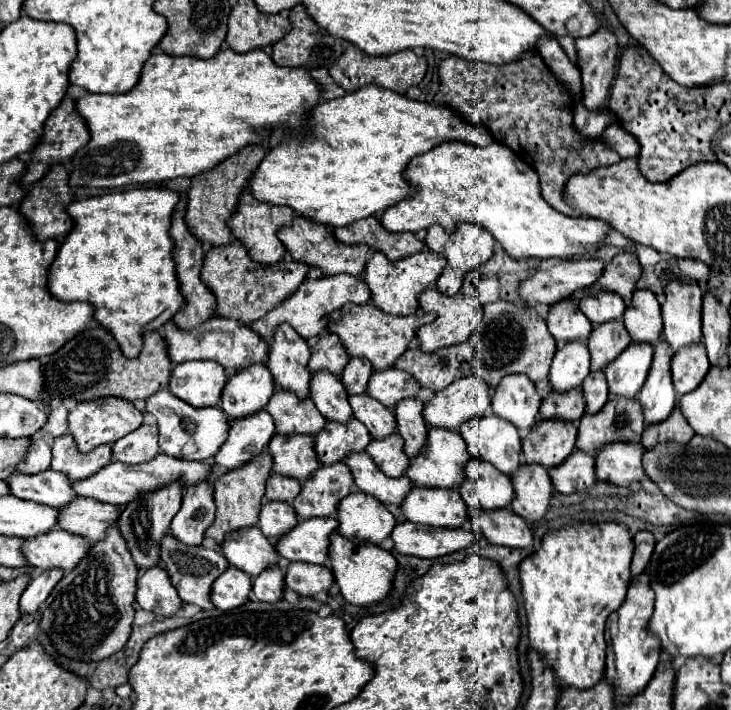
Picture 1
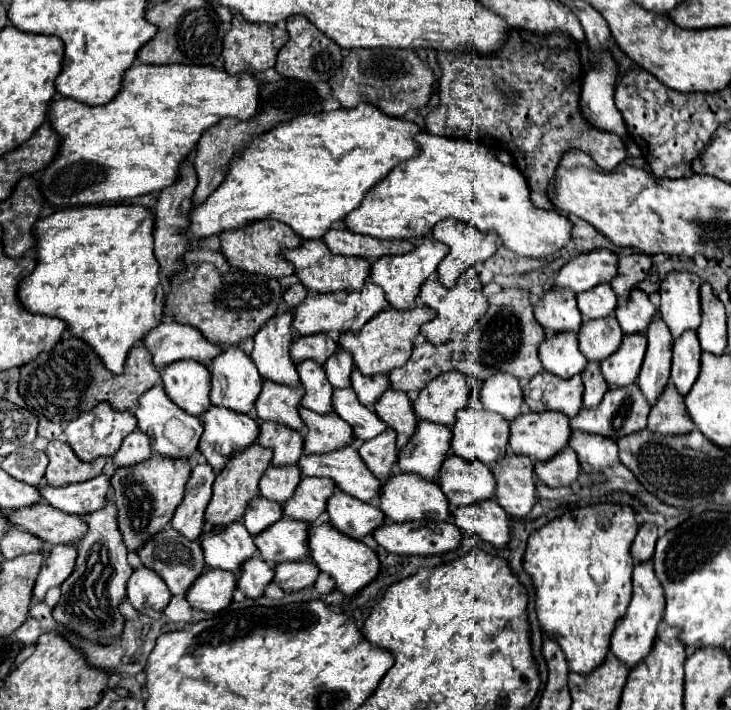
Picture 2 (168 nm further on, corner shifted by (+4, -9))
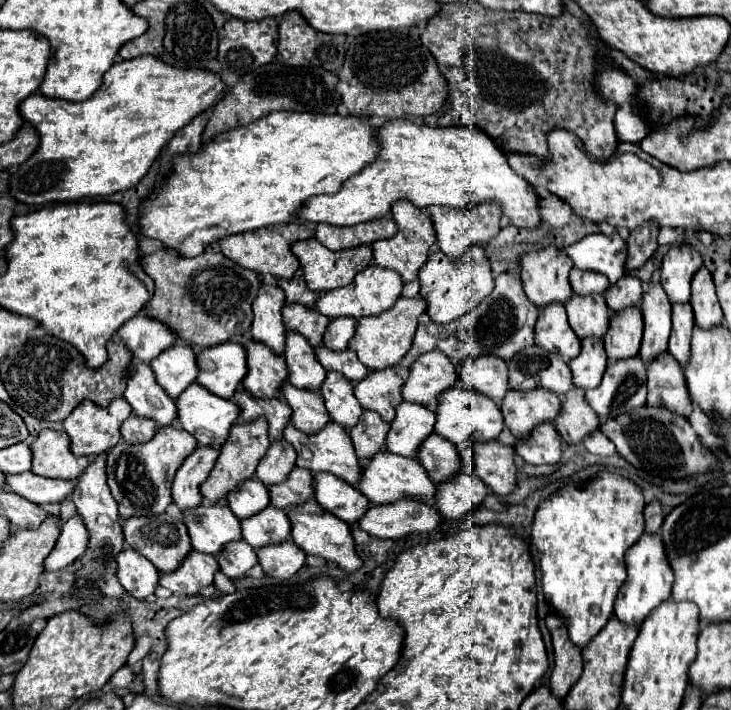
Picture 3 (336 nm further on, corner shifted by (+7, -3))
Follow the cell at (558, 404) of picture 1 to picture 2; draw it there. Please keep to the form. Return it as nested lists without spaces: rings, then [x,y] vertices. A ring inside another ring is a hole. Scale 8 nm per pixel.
[[[546,370],[536,374],[524,388],[524,400],[532,412],[564,412],[574,418],[582,408],[584,384],[582,376],[576,374],[570,380],[562,380]]]

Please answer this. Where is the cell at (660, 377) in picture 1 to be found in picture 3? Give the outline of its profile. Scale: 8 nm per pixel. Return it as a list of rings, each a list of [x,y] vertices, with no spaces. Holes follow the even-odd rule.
[[[651,282],[649,288],[643,292],[643,344],[641,344],[641,358],[649,364],[655,356],[667,350],[667,340],[671,332],[671,302],[665,294],[661,282]]]

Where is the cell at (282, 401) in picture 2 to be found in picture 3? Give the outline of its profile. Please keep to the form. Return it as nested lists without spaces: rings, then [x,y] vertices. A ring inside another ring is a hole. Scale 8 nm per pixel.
[[[249,340],[245,344],[249,374],[245,374],[245,390],[257,398],[275,398],[279,396],[281,382],[287,380],[287,364],[283,354],[273,354],[269,346]]]

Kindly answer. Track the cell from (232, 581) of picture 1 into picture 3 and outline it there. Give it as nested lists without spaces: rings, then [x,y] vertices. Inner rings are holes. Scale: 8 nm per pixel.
[[[191,550],[179,566],[179,570],[159,574],[159,584],[179,596],[193,596],[199,588],[213,584],[213,574],[219,570],[215,556]]]

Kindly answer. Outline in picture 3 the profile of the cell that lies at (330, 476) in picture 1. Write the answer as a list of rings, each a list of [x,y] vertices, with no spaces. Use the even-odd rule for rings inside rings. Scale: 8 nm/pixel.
[[[295,466],[285,482],[277,486],[269,486],[269,496],[271,496],[271,504],[281,510],[301,504],[313,498],[313,474],[305,468]]]

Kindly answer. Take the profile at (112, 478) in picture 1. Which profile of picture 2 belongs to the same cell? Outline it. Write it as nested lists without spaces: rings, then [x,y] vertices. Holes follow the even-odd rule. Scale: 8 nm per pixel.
[[[104,474],[80,484],[66,484],[60,488],[52,486],[40,488],[40,494],[48,504],[78,516],[92,514],[104,508],[104,504],[108,502],[108,492],[110,492],[110,476]]]

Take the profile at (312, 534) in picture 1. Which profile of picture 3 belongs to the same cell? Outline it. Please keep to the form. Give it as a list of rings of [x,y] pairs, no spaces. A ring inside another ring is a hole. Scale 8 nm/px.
[[[267,506],[267,510],[253,514],[253,518],[241,520],[241,536],[255,550],[285,542],[289,538],[289,532],[291,524],[287,514],[283,510],[277,510],[275,506]]]

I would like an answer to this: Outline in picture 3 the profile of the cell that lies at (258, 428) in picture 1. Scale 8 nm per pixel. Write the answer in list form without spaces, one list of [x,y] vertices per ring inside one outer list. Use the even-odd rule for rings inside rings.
[[[193,382],[193,386],[187,386],[185,394],[181,394],[181,398],[175,398],[175,402],[177,402],[177,418],[183,426],[183,430],[193,434],[197,444],[201,444],[201,446],[221,448],[223,442],[227,440],[229,428],[233,426],[233,422],[239,416],[239,408],[231,400],[223,400],[223,398],[217,398],[215,394],[209,394],[197,382]]]

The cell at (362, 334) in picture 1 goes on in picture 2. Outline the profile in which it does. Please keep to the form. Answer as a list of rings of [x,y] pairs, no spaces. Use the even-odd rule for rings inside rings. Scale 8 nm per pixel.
[[[416,306],[408,312],[398,312],[392,308],[382,310],[380,314],[376,314],[370,322],[364,324],[362,330],[358,332],[344,332],[338,340],[340,348],[346,350],[348,354],[352,354],[354,364],[360,372],[364,372],[366,376],[374,376],[374,374],[388,374],[394,368],[400,368],[402,364],[408,362],[410,352],[412,352],[412,342],[420,332],[420,326],[426,324],[428,320],[436,318],[436,312],[426,308],[426,306]]]

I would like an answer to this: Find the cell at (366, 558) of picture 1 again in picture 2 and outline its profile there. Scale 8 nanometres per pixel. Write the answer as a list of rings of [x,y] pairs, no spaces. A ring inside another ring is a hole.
[[[330,524],[310,526],[310,554],[312,554],[312,560],[316,562],[316,566],[334,578],[336,588],[344,596],[356,596],[380,572],[380,560],[372,548],[368,548],[364,542],[356,542],[356,540],[350,540],[348,536],[342,536]]]

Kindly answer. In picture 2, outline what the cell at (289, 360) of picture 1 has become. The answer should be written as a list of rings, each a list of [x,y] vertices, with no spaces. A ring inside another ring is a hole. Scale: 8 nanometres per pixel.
[[[290,312],[272,316],[254,336],[252,360],[262,378],[272,380],[276,384],[288,384],[294,388],[300,386],[300,378],[296,366],[290,360],[290,346],[294,340],[290,322]]]

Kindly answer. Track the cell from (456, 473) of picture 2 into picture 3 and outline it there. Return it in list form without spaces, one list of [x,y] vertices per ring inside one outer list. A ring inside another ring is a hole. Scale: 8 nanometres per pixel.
[[[435,432],[421,444],[417,460],[435,484],[451,480],[461,470],[459,450],[453,446],[453,442],[441,438]]]

